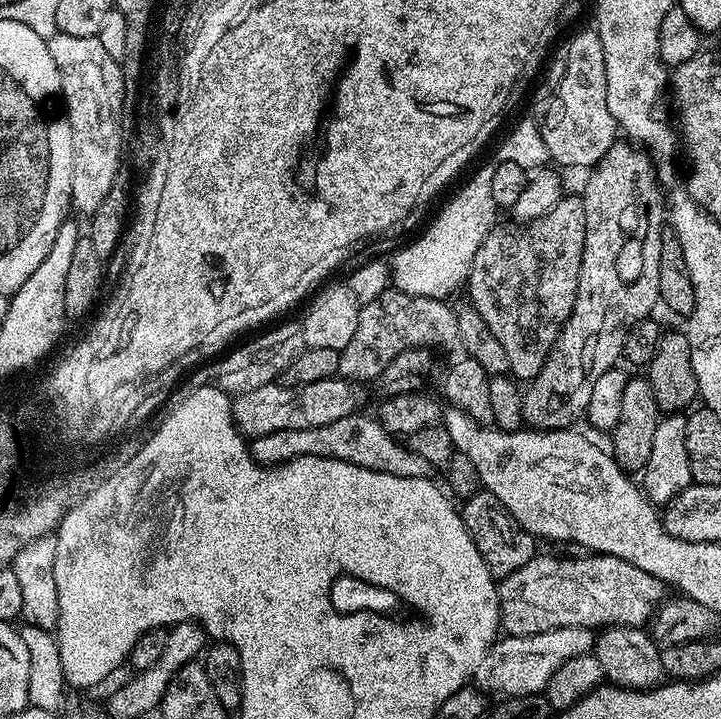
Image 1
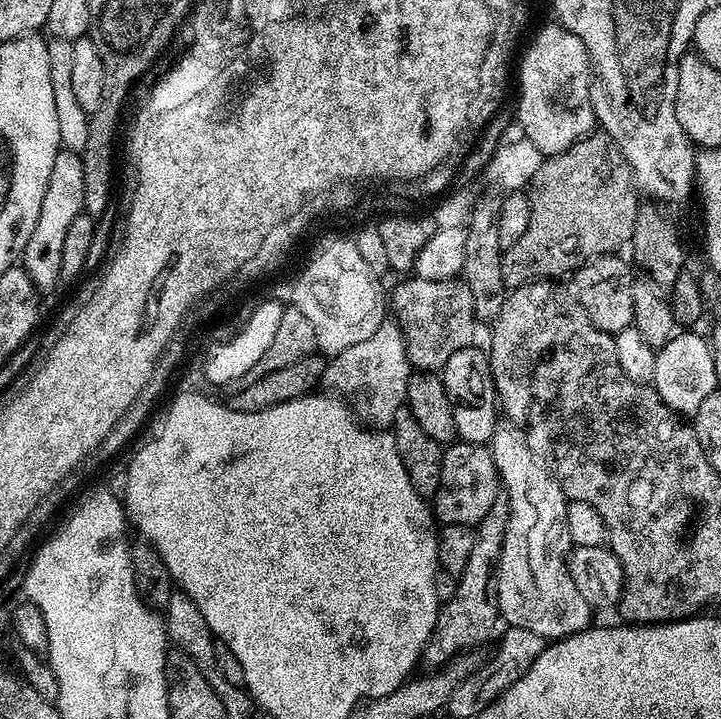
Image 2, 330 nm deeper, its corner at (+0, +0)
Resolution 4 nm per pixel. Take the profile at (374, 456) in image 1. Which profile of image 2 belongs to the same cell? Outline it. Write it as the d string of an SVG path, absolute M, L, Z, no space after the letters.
M386 318L382 326L366 338L366 342L358 342L358 346L350 346L350 350L342 350L342 354L325 363L322 384L328 387L325 389L329 393L339 393L365 425L384 430L398 419L405 407L406 386L413 371L404 349L404 331L395 319Z

